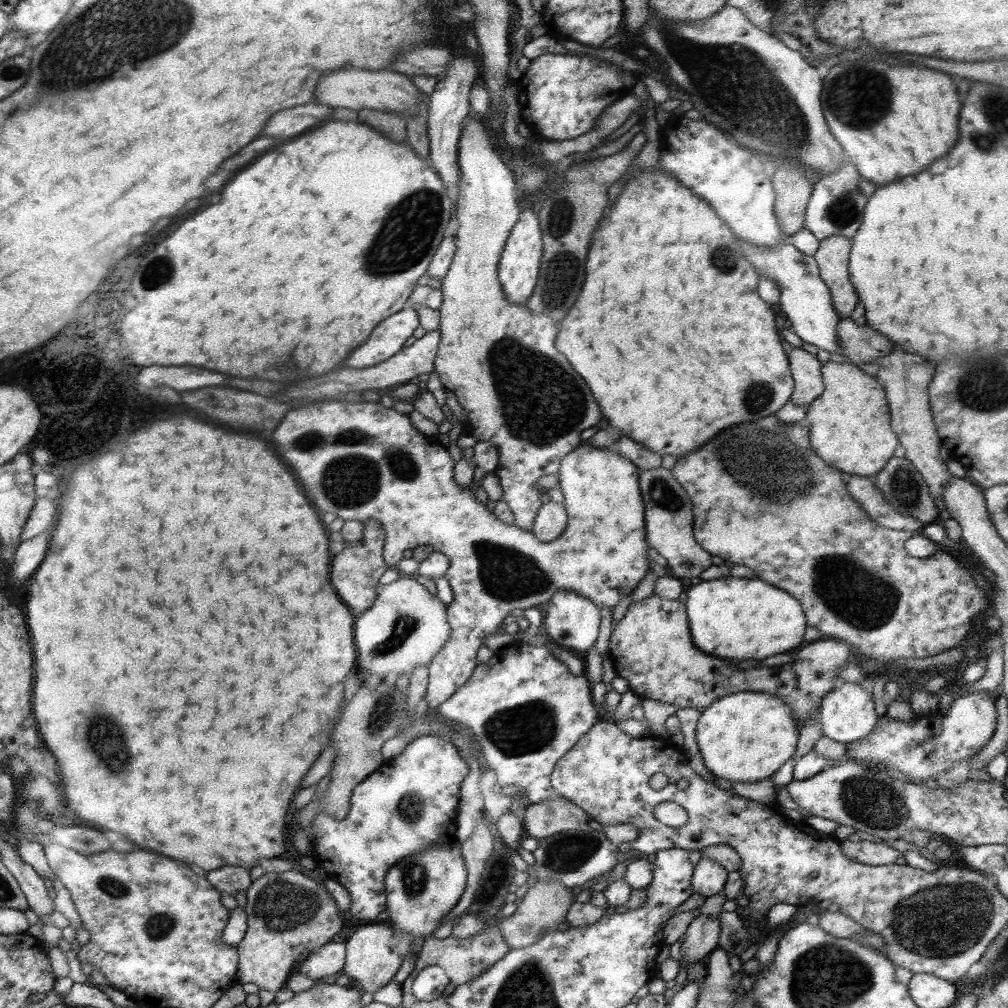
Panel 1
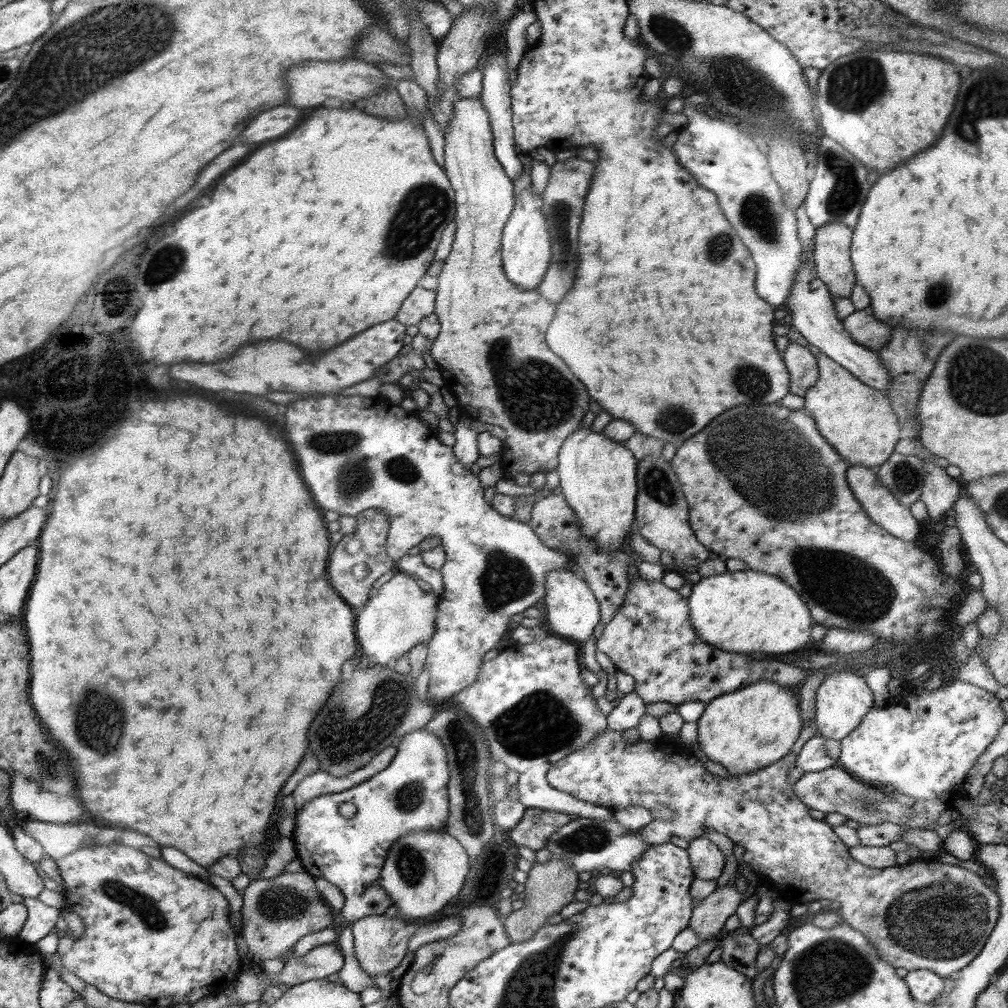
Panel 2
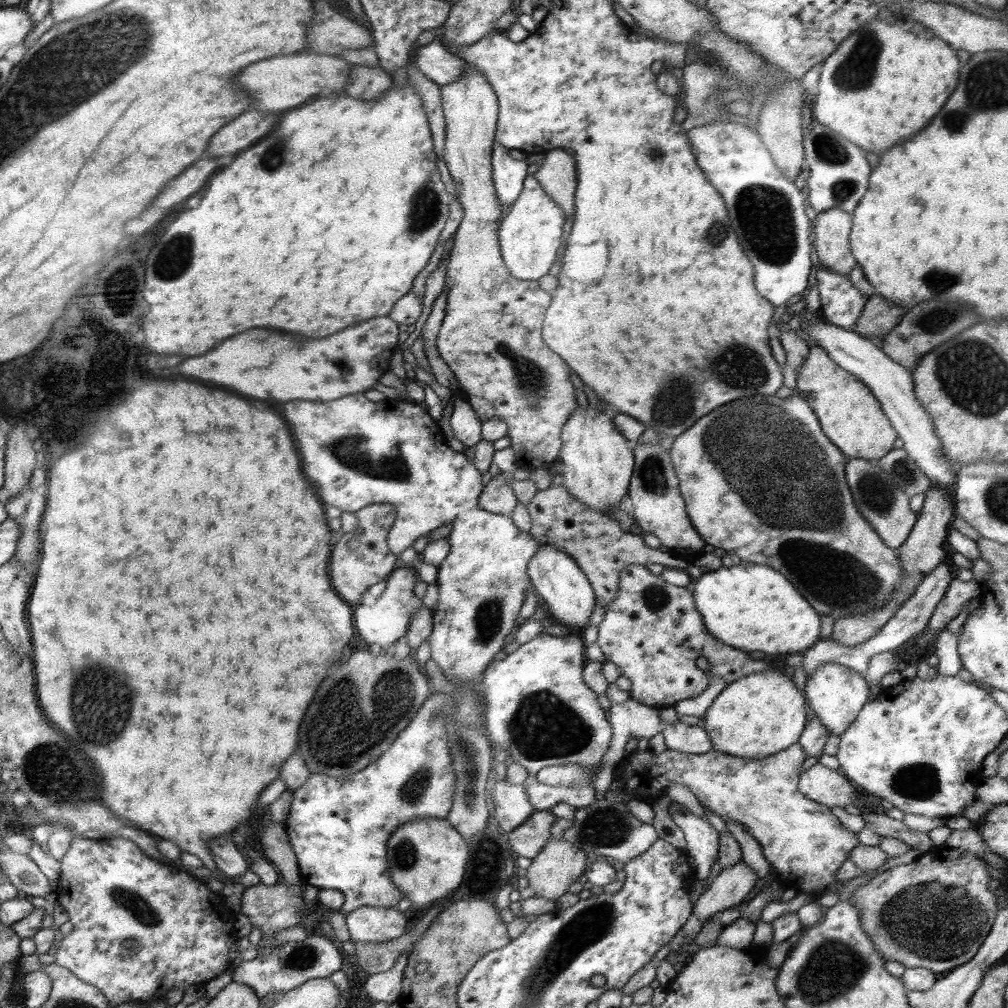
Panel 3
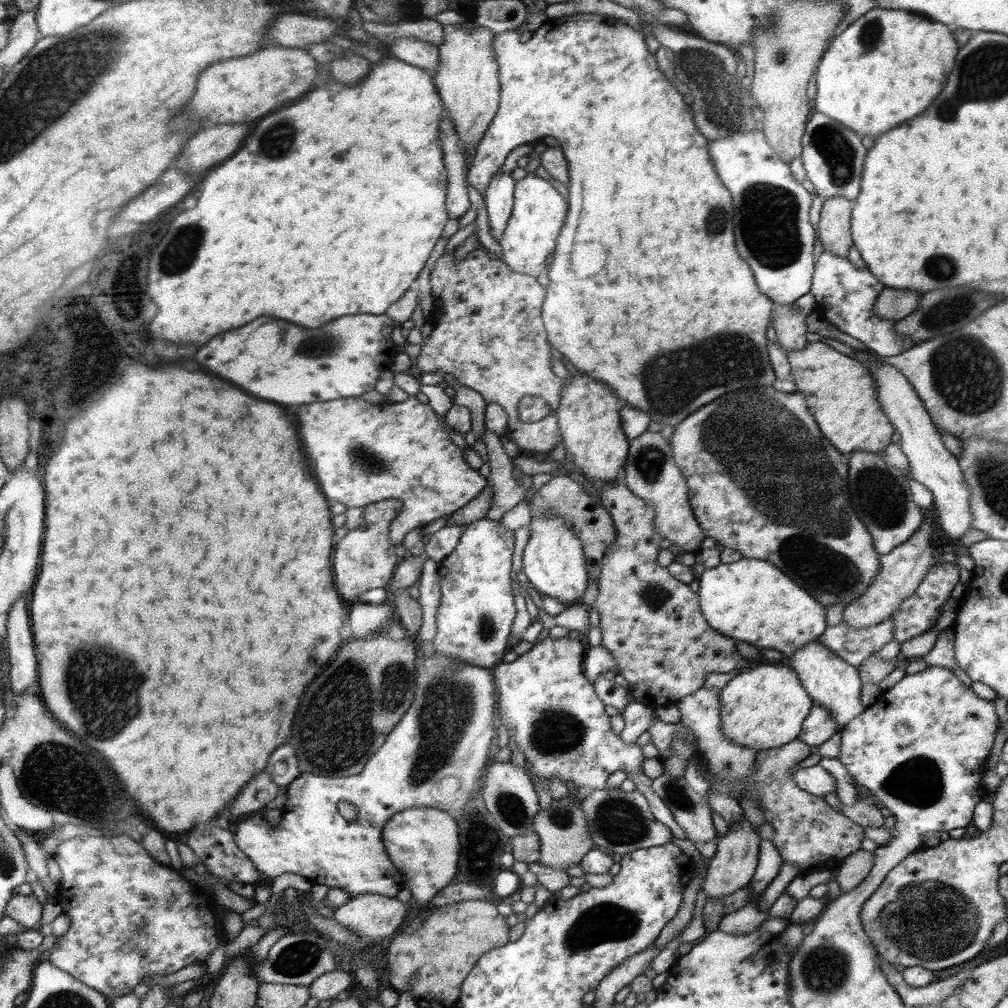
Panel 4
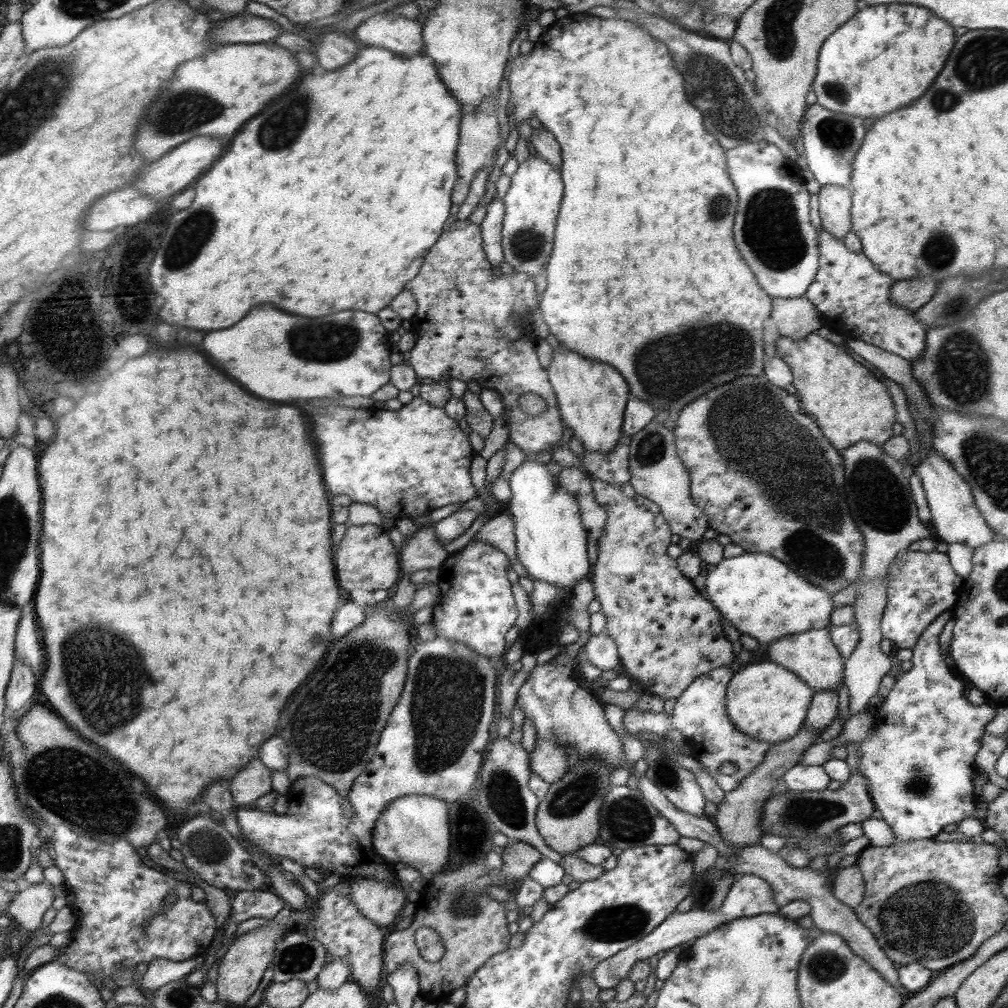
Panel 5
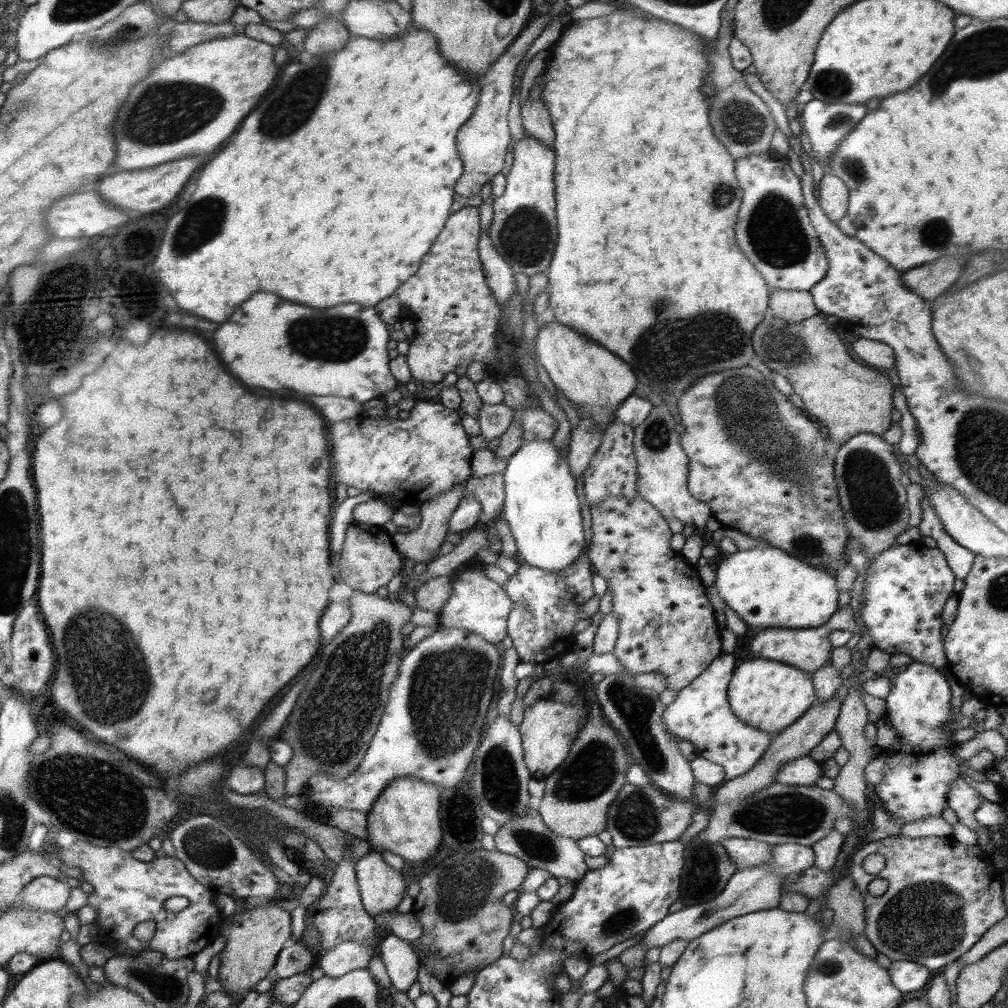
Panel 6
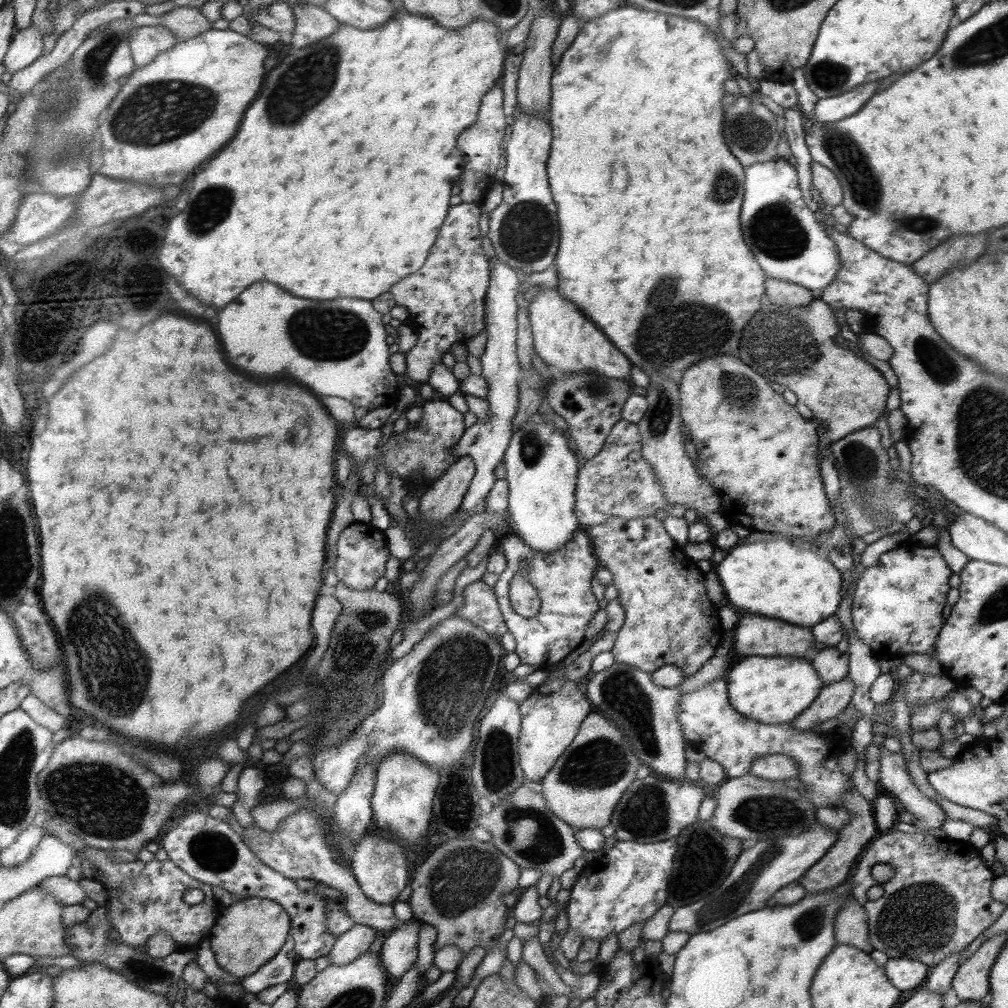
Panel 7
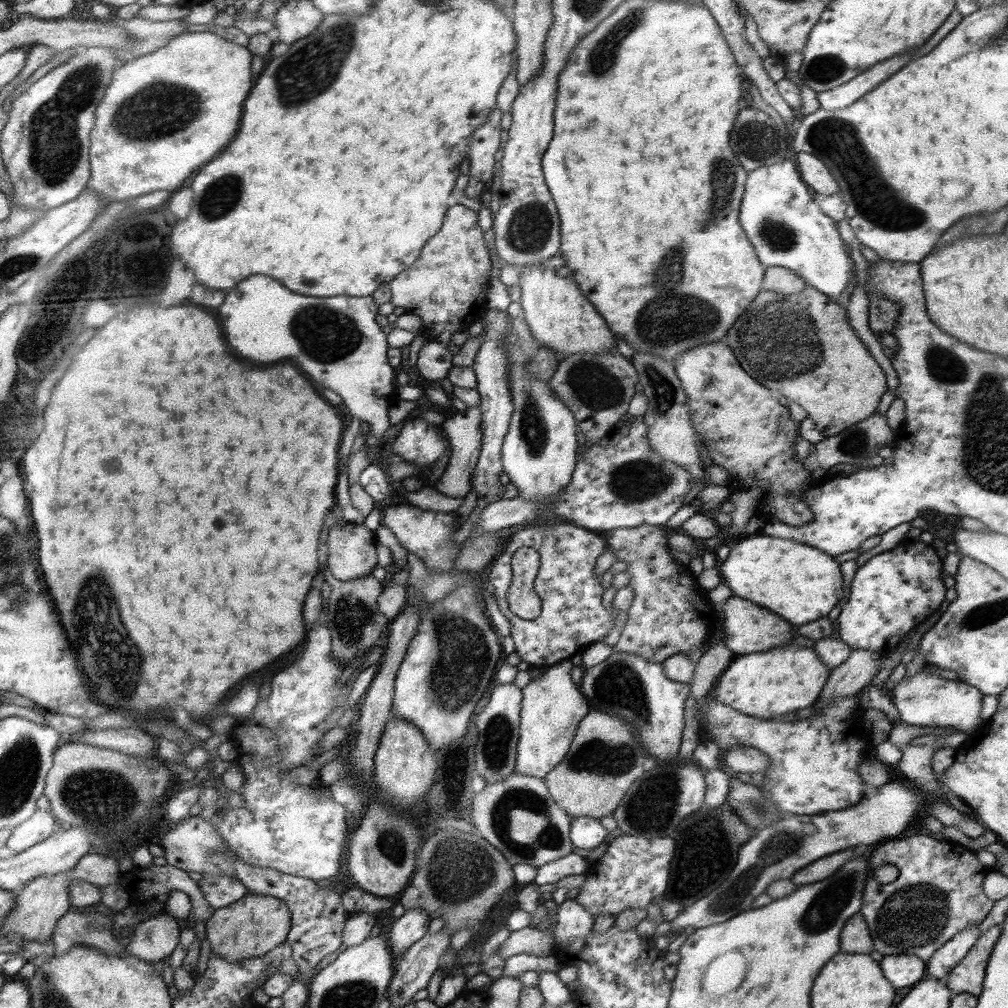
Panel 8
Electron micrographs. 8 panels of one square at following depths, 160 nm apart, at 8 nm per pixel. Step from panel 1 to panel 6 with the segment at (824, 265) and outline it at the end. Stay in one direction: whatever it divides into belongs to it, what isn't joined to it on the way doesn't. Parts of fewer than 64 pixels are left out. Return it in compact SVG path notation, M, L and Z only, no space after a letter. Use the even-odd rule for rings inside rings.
M826 173L816 188L820 191L819 205L826 216L837 224L845 217L849 207L849 190L846 184L838 176Z

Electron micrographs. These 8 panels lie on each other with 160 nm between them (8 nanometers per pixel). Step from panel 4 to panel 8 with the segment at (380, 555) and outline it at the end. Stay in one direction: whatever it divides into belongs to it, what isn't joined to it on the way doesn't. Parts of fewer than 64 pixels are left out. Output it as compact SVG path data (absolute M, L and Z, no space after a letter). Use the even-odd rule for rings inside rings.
M340 520L328 534L328 568L334 578L346 582L362 578L377 564L375 535L362 525Z

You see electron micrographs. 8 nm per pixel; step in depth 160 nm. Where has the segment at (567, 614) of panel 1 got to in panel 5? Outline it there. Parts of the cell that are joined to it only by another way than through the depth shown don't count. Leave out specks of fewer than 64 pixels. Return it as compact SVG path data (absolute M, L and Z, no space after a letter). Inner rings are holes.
M524 461L509 476L512 498L504 507L512 515L514 536L516 536L516 558L528 571L530 578L543 580L560 589L574 589L576 584L590 572L587 556L587 533L582 525L580 509L573 496L560 488L558 477L550 475L546 464Z

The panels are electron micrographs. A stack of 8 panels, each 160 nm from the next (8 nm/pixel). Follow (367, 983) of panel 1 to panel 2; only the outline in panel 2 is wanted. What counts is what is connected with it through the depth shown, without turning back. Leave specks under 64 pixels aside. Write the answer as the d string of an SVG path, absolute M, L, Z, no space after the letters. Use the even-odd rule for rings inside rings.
M386 915L365 916L350 924L353 932L355 955L364 972L370 976L388 975L396 968L407 953L411 936L418 930L405 919Z

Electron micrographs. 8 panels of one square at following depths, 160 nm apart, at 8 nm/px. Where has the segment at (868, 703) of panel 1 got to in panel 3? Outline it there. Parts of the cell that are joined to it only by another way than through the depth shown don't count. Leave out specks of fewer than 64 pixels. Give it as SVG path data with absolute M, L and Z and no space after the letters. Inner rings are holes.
M826 663L807 677L806 696L816 717L830 734L841 735L857 719L862 707L869 703L870 686L863 674L840 664Z

